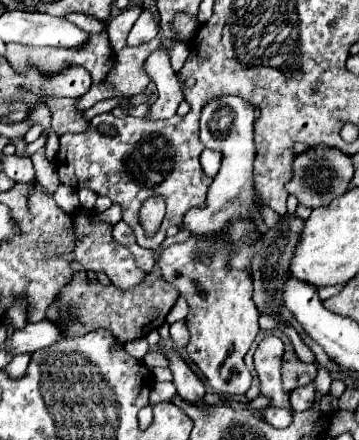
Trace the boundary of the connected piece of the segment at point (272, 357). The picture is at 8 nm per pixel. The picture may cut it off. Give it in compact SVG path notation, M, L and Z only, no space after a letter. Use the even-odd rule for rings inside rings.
M276 336L264 338L254 352L254 366L256 366L256 372L260 374L262 394L272 398L272 406L290 408L288 392L282 392L282 386L280 386L282 350L284 350L284 344L280 338Z

